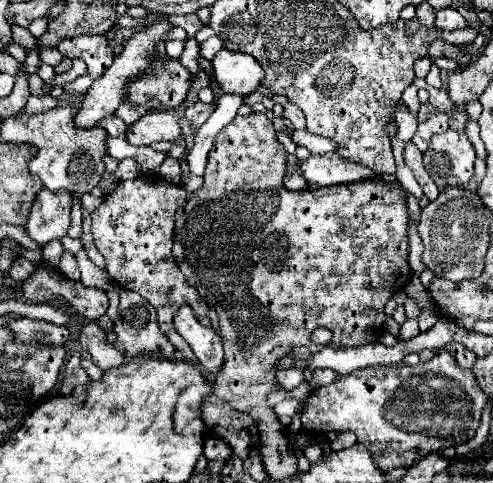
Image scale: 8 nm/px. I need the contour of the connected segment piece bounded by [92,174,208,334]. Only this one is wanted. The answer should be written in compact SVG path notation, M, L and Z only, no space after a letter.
M140 174L136 180L118 182L116 190L106 194L104 202L92 212L92 236L96 248L106 260L106 270L120 286L144 296L158 312L158 324L164 334L172 330L172 316L182 304L192 306L194 316L208 314L206 302L188 286L172 256L174 214L186 202L184 186L162 180L156 174Z

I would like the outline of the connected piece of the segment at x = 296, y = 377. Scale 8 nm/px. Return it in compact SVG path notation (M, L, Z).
M288 368L288 370L278 370L276 380L284 390L294 390L304 382L304 372L300 368Z

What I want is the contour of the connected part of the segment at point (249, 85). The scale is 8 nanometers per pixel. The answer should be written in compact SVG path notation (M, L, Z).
M220 50L212 60L212 68L220 88L228 94L248 96L262 86L264 70L248 54Z

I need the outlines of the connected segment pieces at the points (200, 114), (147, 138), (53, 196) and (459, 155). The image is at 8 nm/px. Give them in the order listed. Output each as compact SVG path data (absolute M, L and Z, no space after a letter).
M197 101L186 109L185 117L191 122L194 129L199 130L200 126L210 117L213 111L212 103L205 104Z
M148 112L128 126L126 138L132 145L151 146L156 140L168 140L170 134L176 134L176 128L170 124L178 124L178 118L172 112Z
M42 188L26 222L30 238L42 246L50 240L64 238L70 226L70 200L72 196L68 192L48 192L48 188Z
M448 130L430 140L424 164L432 180L440 186L466 186L474 176L476 152L466 134Z

